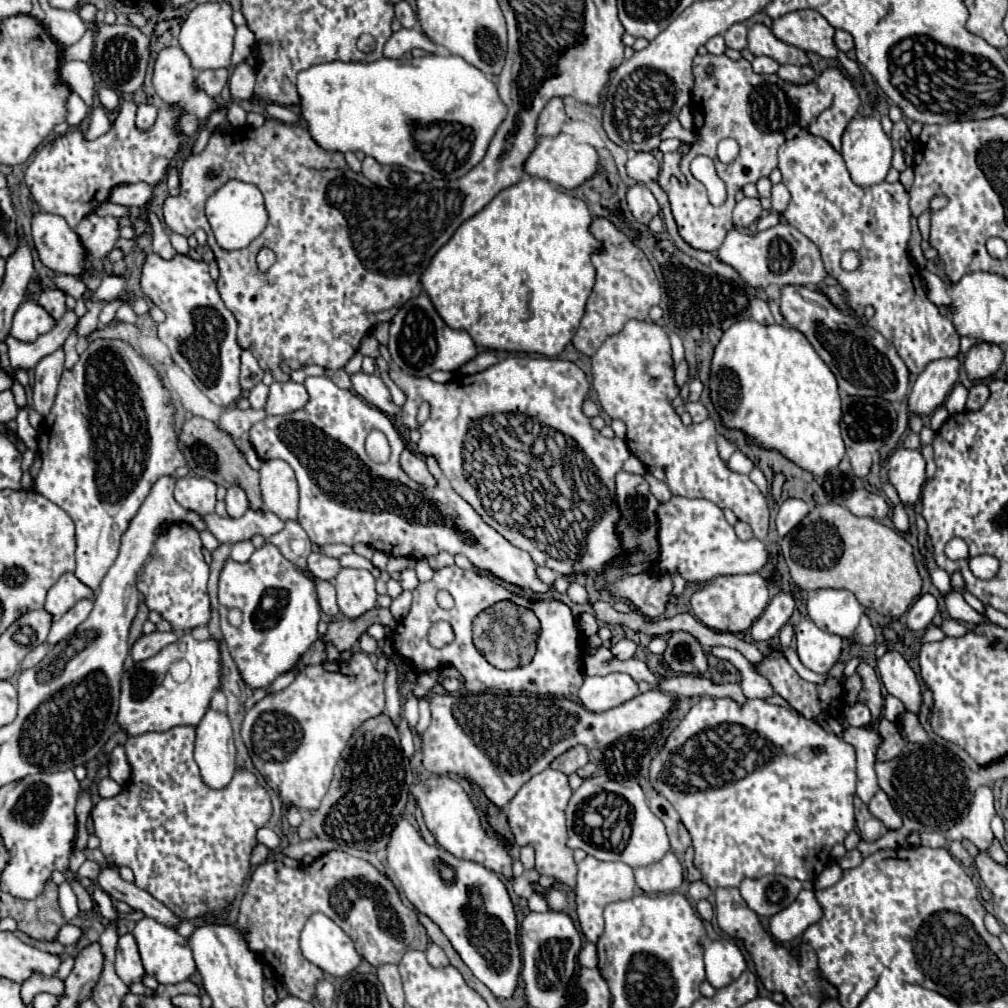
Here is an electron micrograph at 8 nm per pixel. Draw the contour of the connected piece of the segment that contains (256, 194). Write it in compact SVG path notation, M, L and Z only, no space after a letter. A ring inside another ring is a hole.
M228 180L222 188L218 188L206 202L206 216L214 230L214 236L218 244L224 250L238 250L246 248L256 236L262 234L262 230L268 224L268 212L264 206L264 198L260 190L252 184L240 182L240 180Z

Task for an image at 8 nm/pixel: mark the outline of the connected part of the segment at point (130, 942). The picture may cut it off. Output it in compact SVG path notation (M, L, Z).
M132 934L120 936L118 940L118 948L116 948L116 974L120 976L120 980L130 986L136 982L142 982L146 972L142 966L142 958L138 954L138 946Z

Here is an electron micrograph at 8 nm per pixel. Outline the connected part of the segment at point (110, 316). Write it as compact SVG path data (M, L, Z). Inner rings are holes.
M118 300L118 302L110 302L110 304L106 304L106 306L102 308L102 312L100 312L100 324L102 324L102 326L110 326L110 324L112 324L118 306L122 306L120 300Z

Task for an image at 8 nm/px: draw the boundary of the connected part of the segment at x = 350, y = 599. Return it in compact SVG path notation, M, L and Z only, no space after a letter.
M342 568L334 580L338 592L340 612L348 618L358 618L360 614L376 606L374 576L368 570Z

